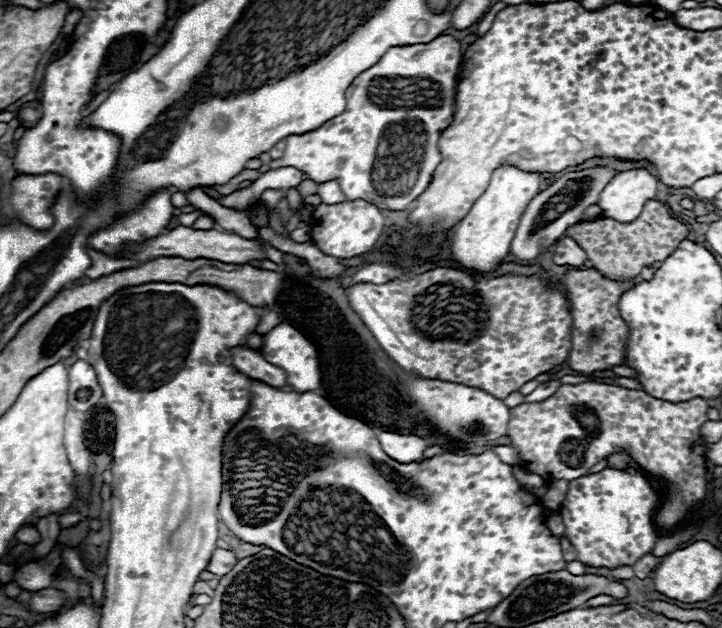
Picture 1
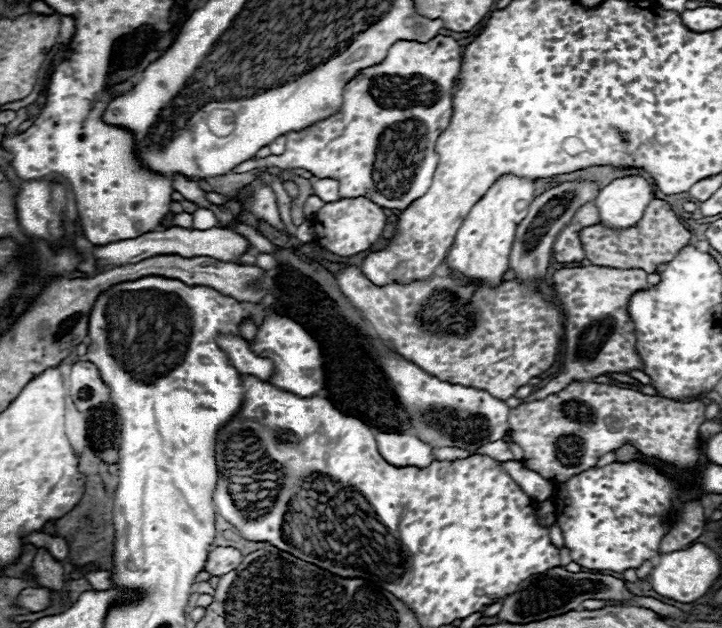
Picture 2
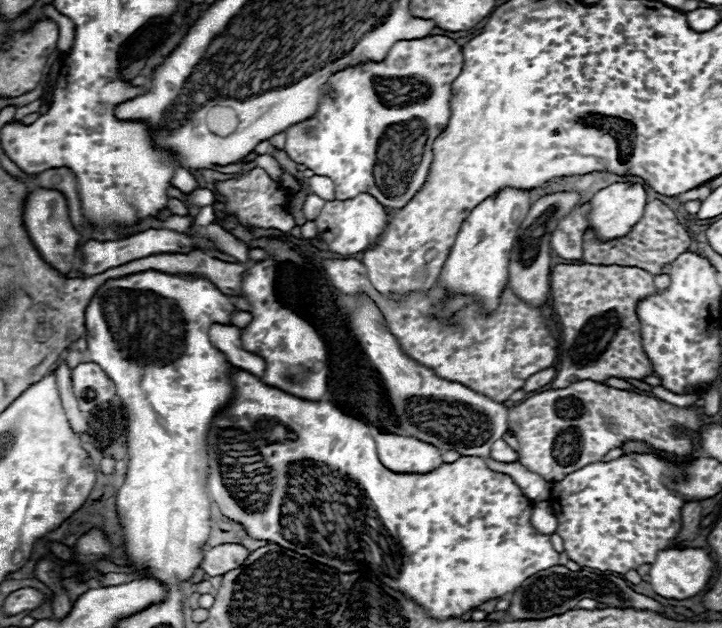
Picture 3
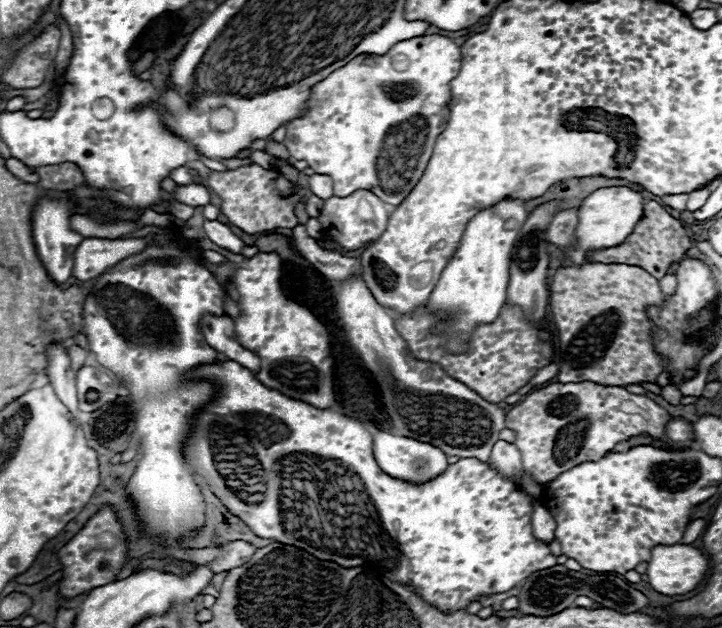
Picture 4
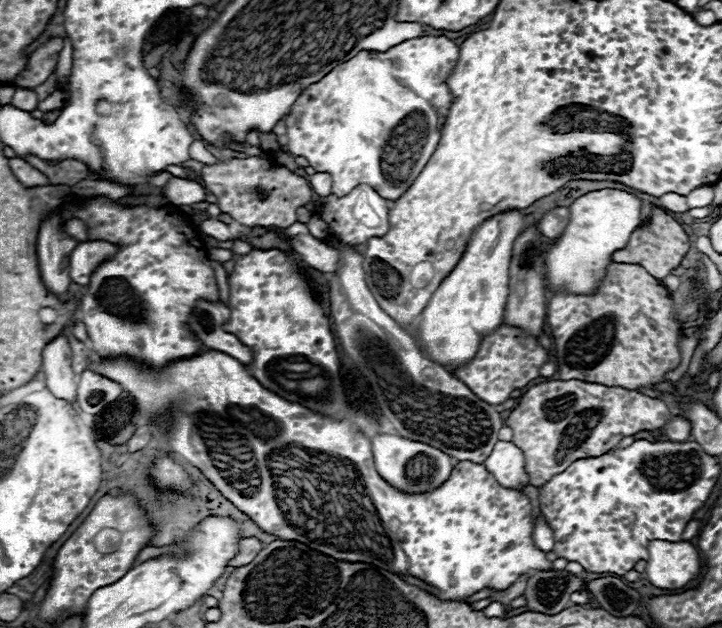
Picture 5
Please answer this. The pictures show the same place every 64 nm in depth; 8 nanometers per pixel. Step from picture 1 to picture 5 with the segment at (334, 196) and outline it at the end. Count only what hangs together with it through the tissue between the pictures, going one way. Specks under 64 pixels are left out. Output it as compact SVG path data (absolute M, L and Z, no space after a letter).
M316 172L314 176L310 176L310 186L318 196L332 194L332 178L326 172Z

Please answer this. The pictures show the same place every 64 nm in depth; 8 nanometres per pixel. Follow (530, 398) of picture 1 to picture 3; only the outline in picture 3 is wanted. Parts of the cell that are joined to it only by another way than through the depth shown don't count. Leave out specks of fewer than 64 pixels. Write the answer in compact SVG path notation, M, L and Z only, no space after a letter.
M560 264L552 270L552 276L550 276L550 296L552 296L552 308L558 316L558 322L562 326L562 352L560 352L560 370L556 374L556 378L552 380L552 384L548 384L550 388L566 388L578 380L594 380L594 382L604 382L608 378L636 378L636 380L644 380L646 376L654 376L654 366L650 362L650 358L646 356L644 352L644 346L642 346L642 330L640 330L640 318L636 314L636 308L638 308L638 302L656 294L656 286L654 286L654 276L648 274L646 270L642 268L636 268L636 266L602 266L602 264Z

